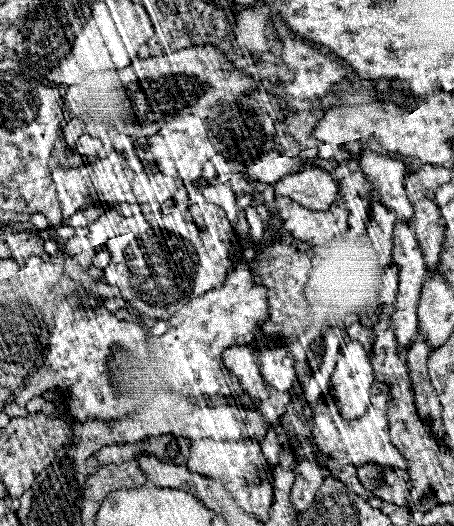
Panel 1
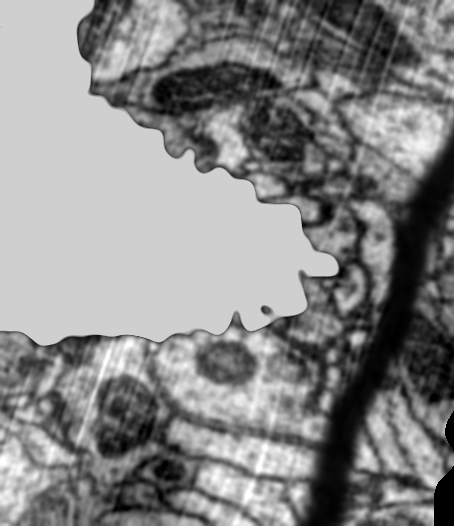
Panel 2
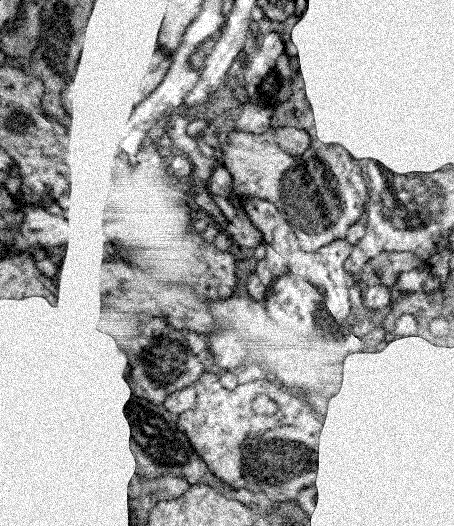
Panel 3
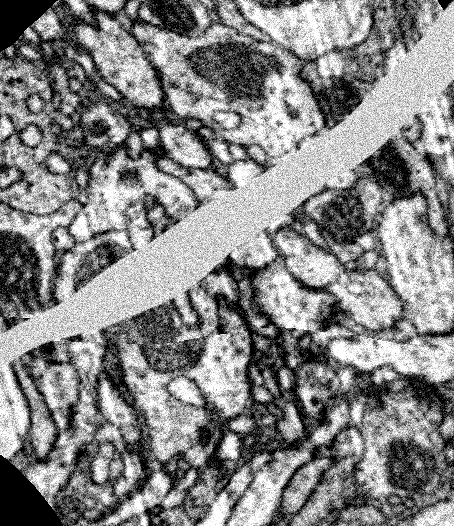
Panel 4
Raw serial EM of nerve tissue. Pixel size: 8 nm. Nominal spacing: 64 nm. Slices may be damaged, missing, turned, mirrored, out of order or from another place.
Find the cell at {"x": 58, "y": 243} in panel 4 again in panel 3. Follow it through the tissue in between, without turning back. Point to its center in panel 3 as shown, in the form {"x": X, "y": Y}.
{"x": 355, "y": 235}

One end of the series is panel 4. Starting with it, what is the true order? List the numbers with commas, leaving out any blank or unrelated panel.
4, 3, 2, 1

